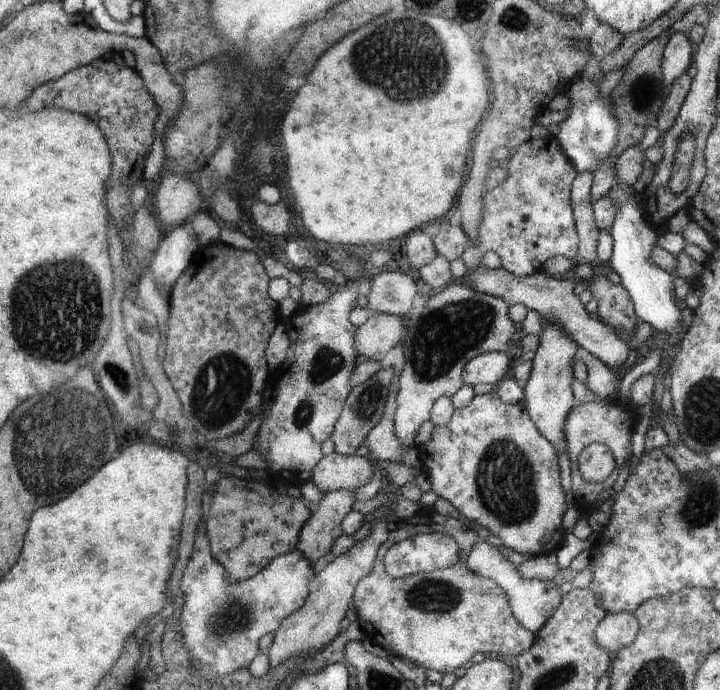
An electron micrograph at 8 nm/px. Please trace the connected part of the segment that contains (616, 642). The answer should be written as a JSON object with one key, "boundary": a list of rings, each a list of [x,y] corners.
{"boundary":[[[617,612],[617,614],[606,614],[596,628],[595,636],[597,644],[608,650],[612,655],[629,646],[636,639],[640,624],[631,612]]]}

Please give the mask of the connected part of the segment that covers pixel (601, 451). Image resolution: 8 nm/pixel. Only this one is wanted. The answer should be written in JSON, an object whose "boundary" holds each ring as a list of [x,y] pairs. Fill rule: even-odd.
{"boundary":[[[601,443],[587,445],[580,456],[580,469],[585,482],[603,482],[614,469],[614,458],[607,446]]]}

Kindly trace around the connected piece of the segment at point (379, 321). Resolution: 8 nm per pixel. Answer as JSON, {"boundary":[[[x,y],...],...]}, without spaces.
{"boundary":[[[371,313],[364,325],[357,327],[357,352],[360,359],[383,360],[404,338],[403,320],[405,318],[395,314]]]}

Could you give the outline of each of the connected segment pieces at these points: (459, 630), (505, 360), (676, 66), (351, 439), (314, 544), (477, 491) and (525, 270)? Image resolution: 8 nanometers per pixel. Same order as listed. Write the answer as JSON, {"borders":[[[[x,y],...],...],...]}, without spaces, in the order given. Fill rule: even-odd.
{"borders":[[[[424,510],[401,520],[401,524],[401,528],[391,531],[387,544],[381,545],[375,570],[358,584],[353,596],[367,638],[389,654],[408,658],[427,670],[440,673],[461,672],[461,666],[465,666],[477,652],[518,657],[533,648],[536,633],[517,620],[505,590],[495,580],[479,576],[469,568],[469,555],[481,540],[474,530],[451,516]],[[431,532],[453,537],[459,548],[459,560],[449,568],[421,572],[407,578],[391,578],[385,570],[385,555],[391,547],[403,539]]],[[[492,352],[471,359],[463,372],[464,385],[477,388],[478,384],[490,384],[496,389],[501,378],[511,368],[512,359],[506,353]]],[[[673,33],[662,50],[661,72],[663,86],[669,88],[675,77],[686,72],[692,60],[693,44],[687,33]]],[[[382,368],[372,380],[367,380],[352,388],[330,439],[338,453],[345,456],[355,455],[360,446],[367,444],[369,433],[381,422],[385,414],[389,396],[392,395],[392,385],[397,379],[395,374],[395,368]]],[[[338,490],[326,494],[314,507],[312,519],[301,531],[298,551],[305,554],[315,568],[320,568],[331,558],[336,540],[344,534],[342,524],[353,510],[355,499],[355,492]]],[[[495,390],[475,396],[465,408],[454,410],[445,426],[434,426],[431,439],[418,449],[431,489],[437,496],[450,501],[467,520],[480,524],[501,538],[505,547],[529,557],[557,551],[566,533],[567,491],[561,484],[557,449],[533,424],[525,401],[505,404]]],[[[555,135],[549,138],[532,138],[511,152],[506,168],[509,170],[509,178],[506,178],[499,188],[487,191],[483,196],[483,224],[477,234],[479,242],[470,243],[462,256],[468,272],[481,266],[487,252],[495,252],[500,258],[501,266],[520,277],[541,272],[543,264],[553,256],[577,258],[577,255],[580,255],[580,236],[572,207],[572,184],[578,172],[565,154],[561,142]]]]}

